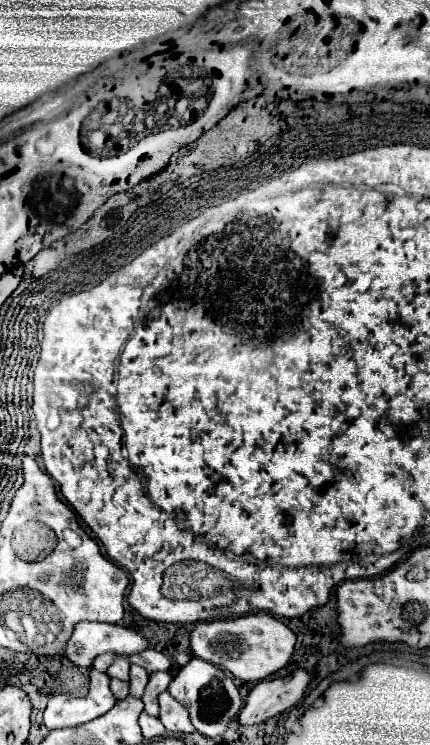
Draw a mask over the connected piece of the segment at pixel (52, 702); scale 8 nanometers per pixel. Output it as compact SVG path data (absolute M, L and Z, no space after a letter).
M91 671L91 693L83 699L75 699L67 693L51 695L45 713L47 729L63 729L83 725L115 705L113 693L109 689L109 679L105 673Z

